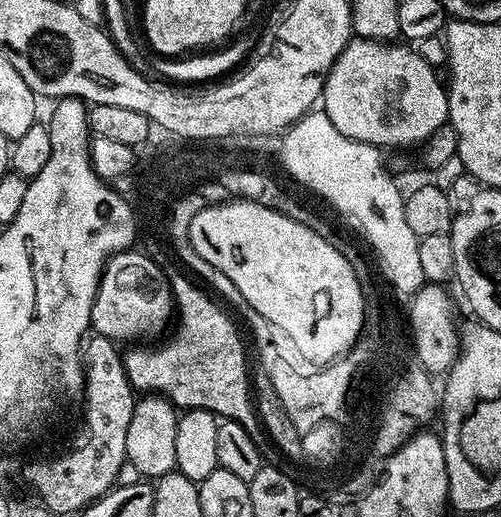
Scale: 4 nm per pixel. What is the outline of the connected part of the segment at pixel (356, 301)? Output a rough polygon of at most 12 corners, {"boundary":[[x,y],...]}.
{"boundary":[[207,204],[188,236],[260,319],[331,363],[361,288],[330,237],[273,207]]}

